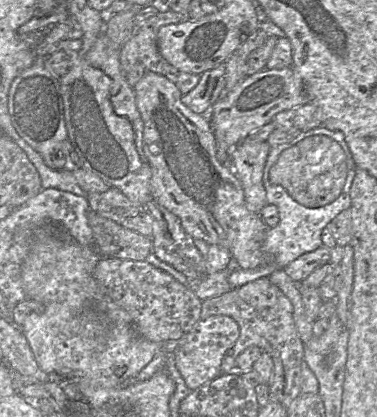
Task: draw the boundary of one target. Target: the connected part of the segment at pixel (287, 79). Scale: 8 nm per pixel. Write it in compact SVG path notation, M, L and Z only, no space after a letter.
M292 67L264 68L246 77L234 90L221 97L208 113L219 159L230 165L232 149L248 138L252 132L272 121L279 112L308 102L304 85Z

